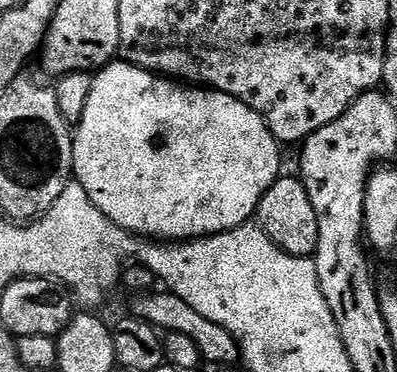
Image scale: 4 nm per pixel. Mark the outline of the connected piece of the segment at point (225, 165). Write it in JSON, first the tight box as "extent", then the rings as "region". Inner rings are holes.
{"extent":[72,62,282,242],"region":[[[113,62],[99,69],[92,77],[92,89],[86,102],[86,110],[74,128],[72,174],[75,183],[82,186],[86,199],[94,202],[94,206],[98,206],[98,210],[102,210],[102,214],[113,220],[124,232],[133,237],[149,236],[147,239],[152,242],[187,242],[202,240],[206,236],[217,236],[249,223],[257,215],[266,190],[270,190],[270,186],[274,186],[274,182],[282,175],[280,151],[281,145],[274,138],[274,134],[270,134],[268,123],[238,98],[225,92],[213,92],[203,86],[189,86],[133,64]]]}

